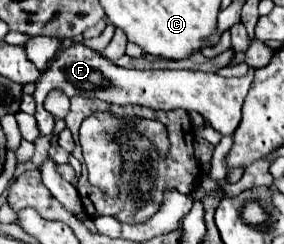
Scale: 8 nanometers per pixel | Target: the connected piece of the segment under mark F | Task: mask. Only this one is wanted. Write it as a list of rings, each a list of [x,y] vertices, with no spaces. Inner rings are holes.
[[[73,41],[69,47],[61,49],[53,61],[53,67],[35,81],[33,99],[37,101],[35,119],[39,125],[41,135],[51,135],[55,127],[55,117],[49,117],[49,111],[45,109],[45,99],[51,91],[59,89],[67,97],[81,95],[81,97],[95,97],[107,103],[119,103],[119,105],[145,105],[151,109],[185,109],[185,111],[199,111],[213,129],[217,129],[221,135],[229,135],[237,129],[241,121],[241,105],[245,101],[245,95],[253,81],[253,67],[249,67],[247,75],[243,77],[217,77],[215,73],[201,73],[201,71],[171,71],[171,69],[155,69],[155,71],[139,71],[139,69],[127,69],[111,63],[111,59],[103,57],[95,49],[83,45],[81,41]]]

